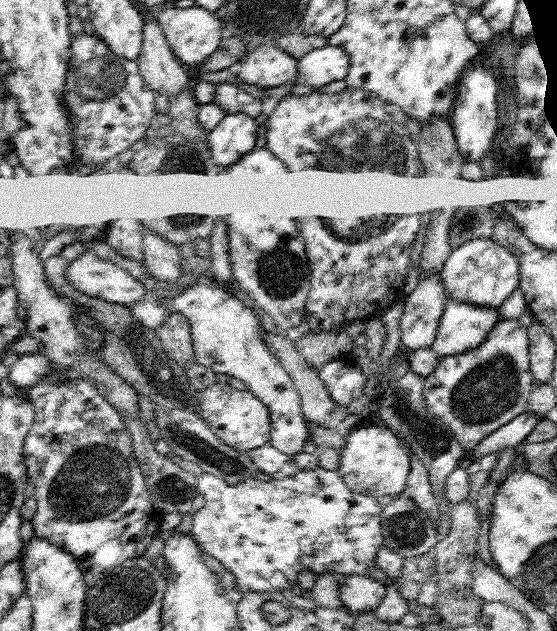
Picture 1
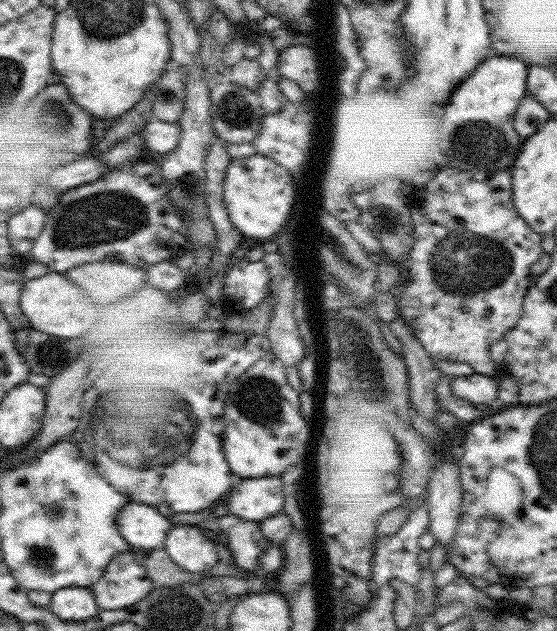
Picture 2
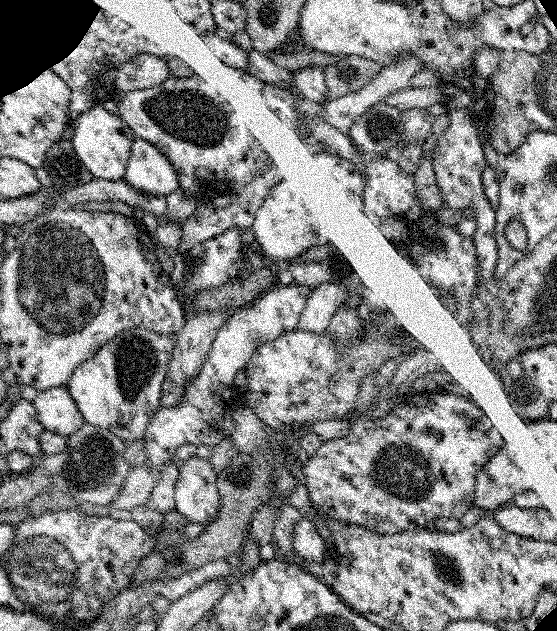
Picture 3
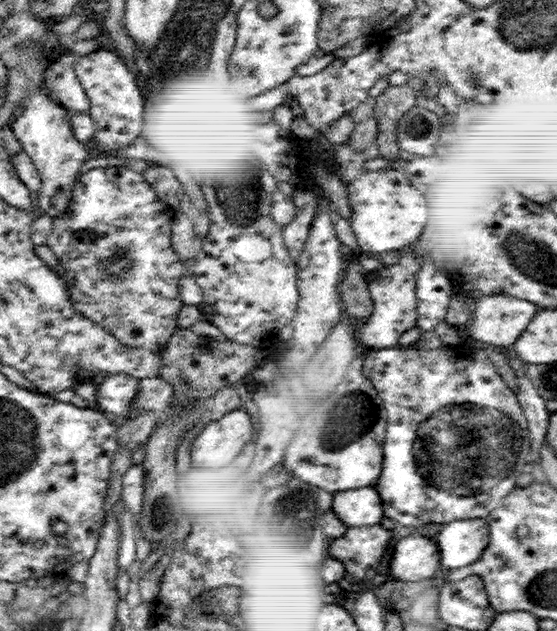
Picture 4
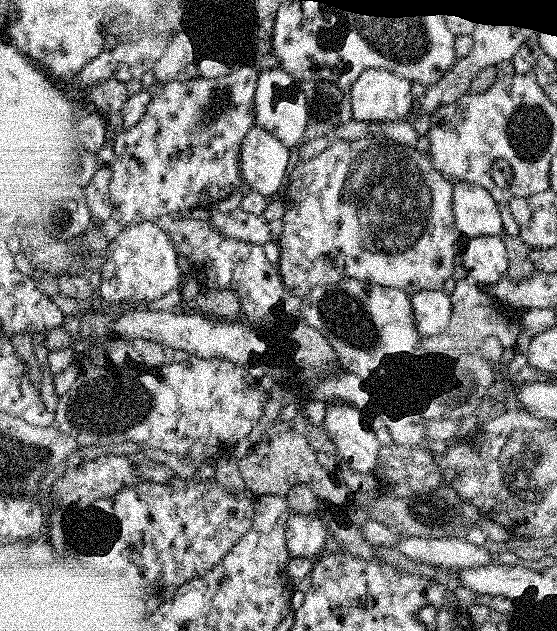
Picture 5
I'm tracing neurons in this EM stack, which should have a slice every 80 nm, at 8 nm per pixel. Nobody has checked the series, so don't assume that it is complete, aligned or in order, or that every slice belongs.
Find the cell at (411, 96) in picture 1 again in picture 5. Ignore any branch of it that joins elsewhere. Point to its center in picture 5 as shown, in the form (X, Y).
(514, 121)

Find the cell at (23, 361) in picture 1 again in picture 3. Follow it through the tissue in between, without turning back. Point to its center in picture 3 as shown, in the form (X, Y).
(310, 547)

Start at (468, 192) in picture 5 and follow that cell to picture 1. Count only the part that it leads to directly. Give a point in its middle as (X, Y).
(324, 65)

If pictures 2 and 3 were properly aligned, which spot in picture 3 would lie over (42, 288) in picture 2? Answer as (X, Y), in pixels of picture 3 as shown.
(108, 125)

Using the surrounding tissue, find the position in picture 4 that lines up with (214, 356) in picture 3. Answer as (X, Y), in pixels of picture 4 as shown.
(318, 340)

